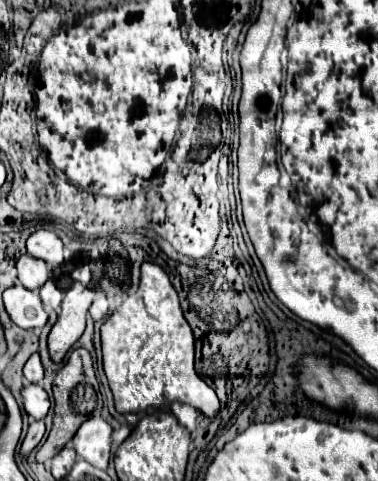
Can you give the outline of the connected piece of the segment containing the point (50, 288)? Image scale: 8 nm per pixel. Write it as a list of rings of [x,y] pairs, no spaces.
[[[50,278],[42,285],[39,295],[45,309],[48,310],[50,315],[48,322],[41,329],[40,341],[42,335],[46,335],[46,339],[48,338],[50,330],[57,320],[61,311],[61,302],[64,297],[64,292],[57,286],[55,280]]]

